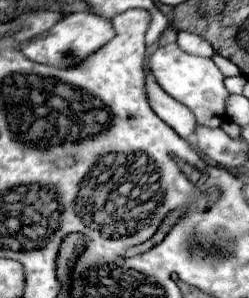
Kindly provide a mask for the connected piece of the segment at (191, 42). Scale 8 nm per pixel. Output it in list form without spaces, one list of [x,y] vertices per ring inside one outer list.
[[[178,32],[176,36],[176,44],[188,52],[188,54],[194,54],[194,56],[204,56],[204,58],[212,58],[216,54],[216,50],[212,48],[210,42],[206,42],[202,36],[198,34],[192,34],[192,32]]]

